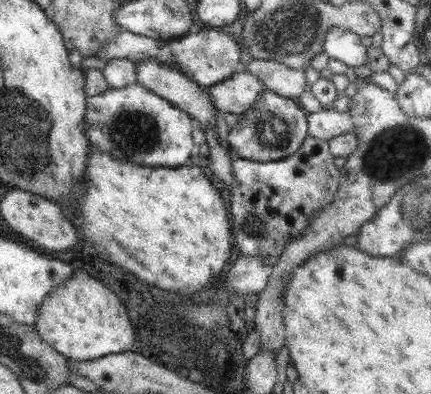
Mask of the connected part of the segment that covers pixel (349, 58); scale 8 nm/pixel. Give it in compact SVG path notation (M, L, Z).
M331 28L322 45L322 51L327 57L337 59L347 67L363 67L369 62L369 55L359 38L357 34L346 29Z

